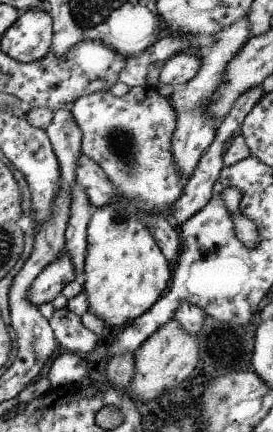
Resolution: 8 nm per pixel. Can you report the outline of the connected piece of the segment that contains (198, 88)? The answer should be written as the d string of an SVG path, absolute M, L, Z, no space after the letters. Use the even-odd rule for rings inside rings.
M244 18L215 33L213 43L206 51L203 51L200 57L201 65L198 72L196 72L197 75L186 83L184 90L171 94L168 98L170 106L175 110L176 119L175 129L171 136L173 164L175 170L179 173L181 178L184 179L184 182L186 182L187 178L192 174L200 157L213 141L218 123L211 120L205 108L205 104L211 97L211 94L214 94L214 89L218 85L221 85L227 60L232 58L233 53L250 38L248 27L249 24Z

